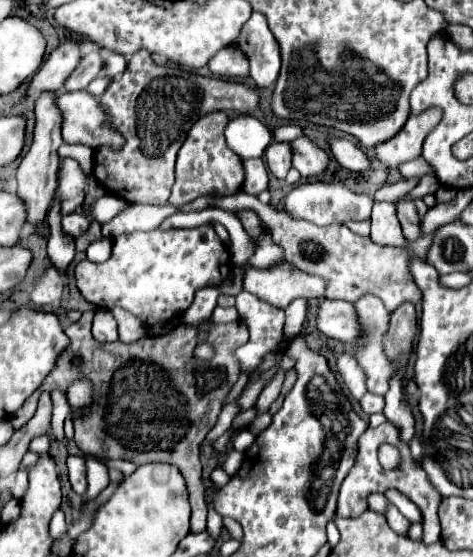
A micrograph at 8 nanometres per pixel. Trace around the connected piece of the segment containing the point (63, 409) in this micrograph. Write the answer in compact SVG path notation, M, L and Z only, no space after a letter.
M59 389L51 393L51 399L53 399L53 423L51 423L51 431L59 441L63 441L65 439L65 417L67 417L71 411L69 411L69 405L67 405L65 395L63 395Z

